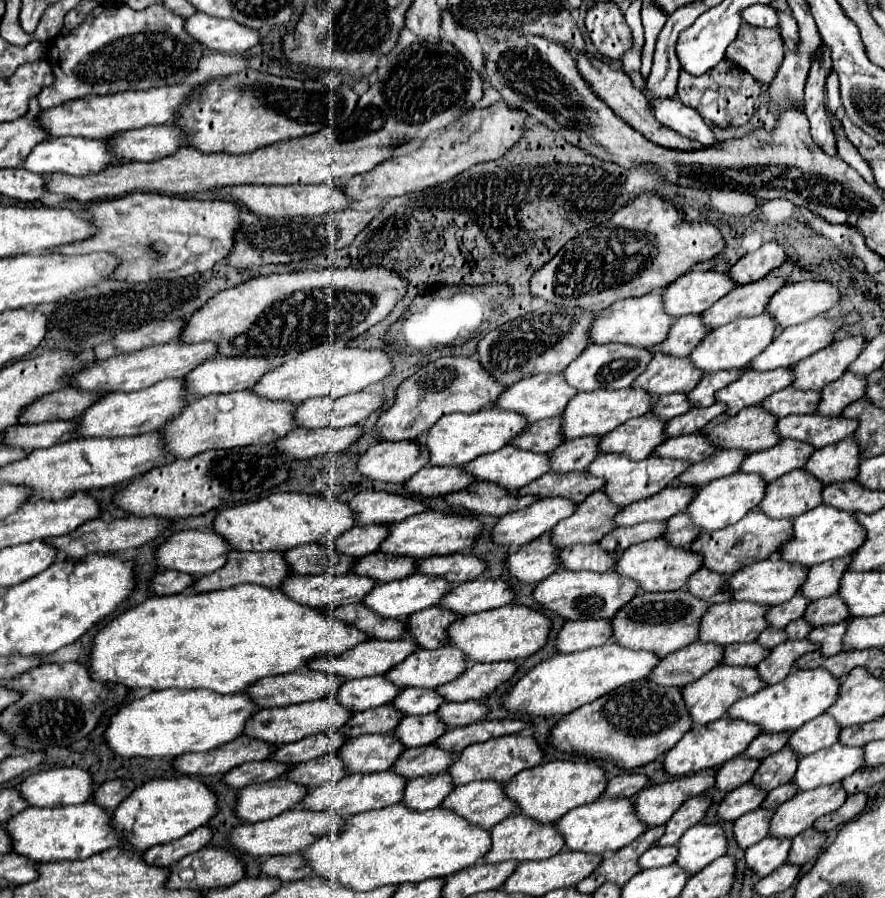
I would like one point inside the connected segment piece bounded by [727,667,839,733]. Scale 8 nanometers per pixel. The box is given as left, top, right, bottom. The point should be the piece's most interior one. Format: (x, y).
(803, 695)

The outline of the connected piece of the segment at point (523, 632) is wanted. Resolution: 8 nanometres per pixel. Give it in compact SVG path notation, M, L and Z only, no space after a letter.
M505 605L477 615L457 617L447 629L447 645L461 649L469 663L493 663L493 661L517 661L533 655L547 641L551 621L539 611L523 605Z

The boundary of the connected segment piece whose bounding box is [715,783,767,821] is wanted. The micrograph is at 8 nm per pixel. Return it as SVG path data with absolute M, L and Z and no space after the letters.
M745 783L745 785L741 785L741 787L737 787L735 791L731 791L731 793L721 801L721 805L719 805L719 809L717 809L715 815L717 815L721 821L735 821L735 819L739 819L741 815L757 809L757 807L761 805L761 801L765 799L765 795L767 795L765 791L761 791L761 789Z

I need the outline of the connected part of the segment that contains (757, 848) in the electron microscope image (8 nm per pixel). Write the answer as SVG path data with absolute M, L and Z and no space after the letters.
M765 837L757 845L749 847L745 851L745 861L747 867L759 877L767 877L771 871L775 871L779 865L785 863L787 853L789 853L791 841L789 839L775 839L775 837Z

